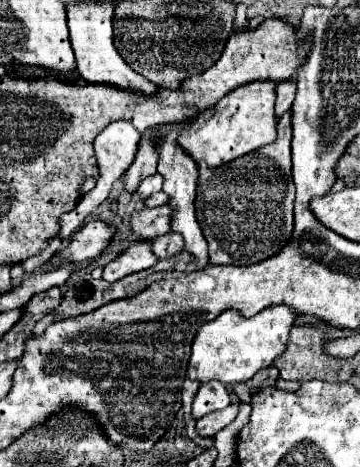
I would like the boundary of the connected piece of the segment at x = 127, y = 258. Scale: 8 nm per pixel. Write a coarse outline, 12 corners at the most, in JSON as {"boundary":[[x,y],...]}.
{"boundary":[[131,241],[103,267],[113,283],[129,273],[153,267],[153,241]]}

